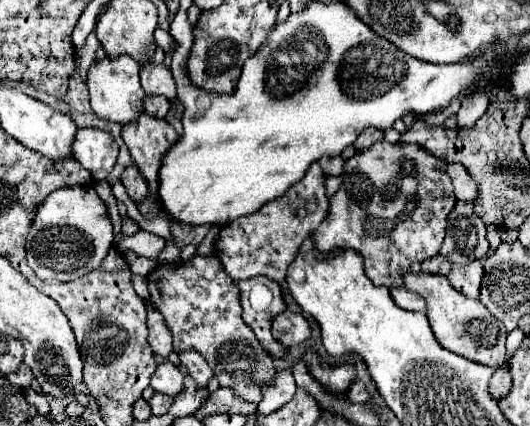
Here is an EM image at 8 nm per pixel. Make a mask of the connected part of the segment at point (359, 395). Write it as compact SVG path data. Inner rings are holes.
M354 381L350 385L350 389L346 391L344 399L350 401L350 403L366 403L368 401L368 391L366 391L366 387L360 381Z

